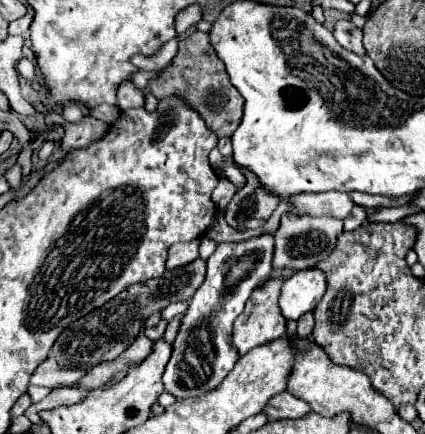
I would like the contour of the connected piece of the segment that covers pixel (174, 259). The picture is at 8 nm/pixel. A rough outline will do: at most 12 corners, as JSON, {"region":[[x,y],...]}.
{"region":[[199,241],[175,243],[167,269],[187,265],[199,257]]}

